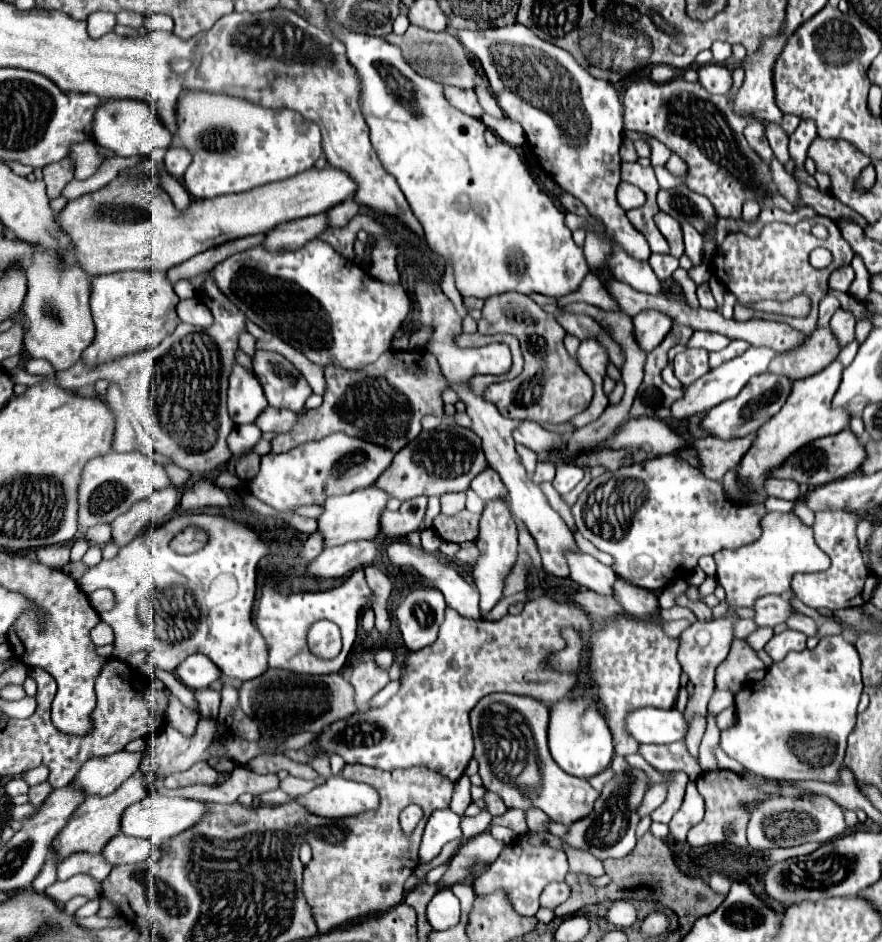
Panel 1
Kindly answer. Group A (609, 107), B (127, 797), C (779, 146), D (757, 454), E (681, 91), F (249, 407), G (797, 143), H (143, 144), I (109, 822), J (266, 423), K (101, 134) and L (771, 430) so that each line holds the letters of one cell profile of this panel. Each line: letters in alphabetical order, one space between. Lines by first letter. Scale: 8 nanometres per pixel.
A
B I
C
D L
E
F
G
H K
J

